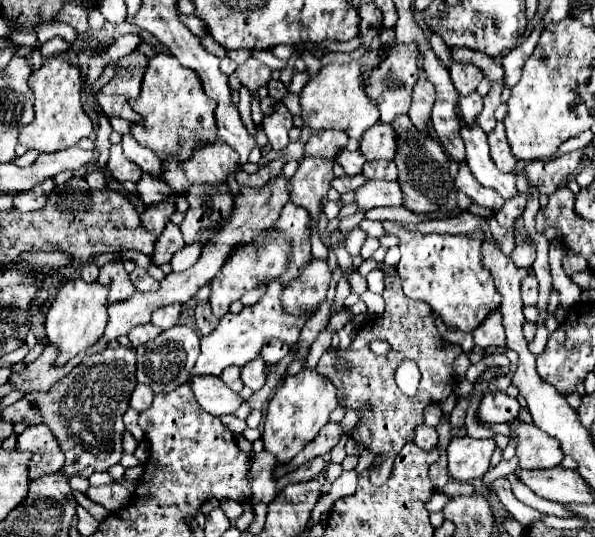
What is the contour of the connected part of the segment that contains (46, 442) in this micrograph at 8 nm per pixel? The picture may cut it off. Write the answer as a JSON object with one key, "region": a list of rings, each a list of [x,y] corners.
{"region":[[[46,425],[26,427],[26,431],[18,437],[18,449],[32,453],[32,459],[30,459],[30,463],[28,463],[30,481],[36,481],[36,479],[40,479],[40,477],[44,477],[44,475],[48,475],[48,473],[58,473],[60,467],[64,465],[64,453],[60,451],[54,433],[52,433]]]}

